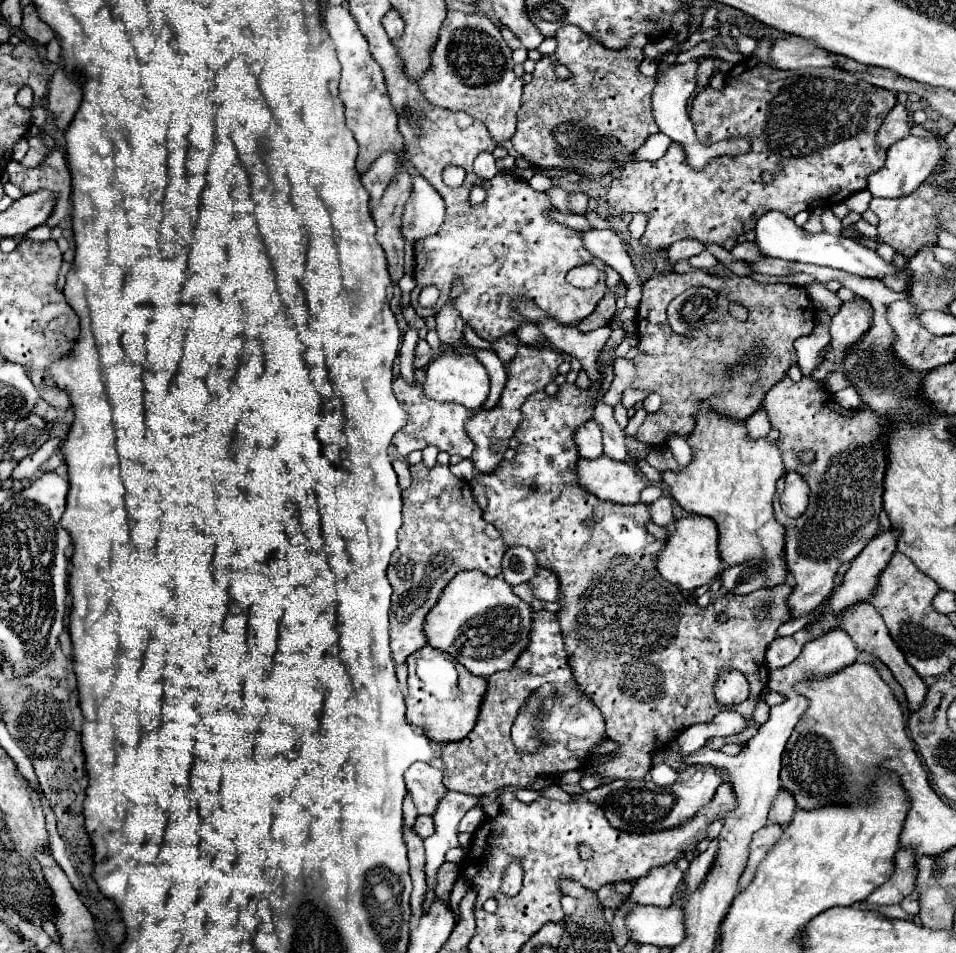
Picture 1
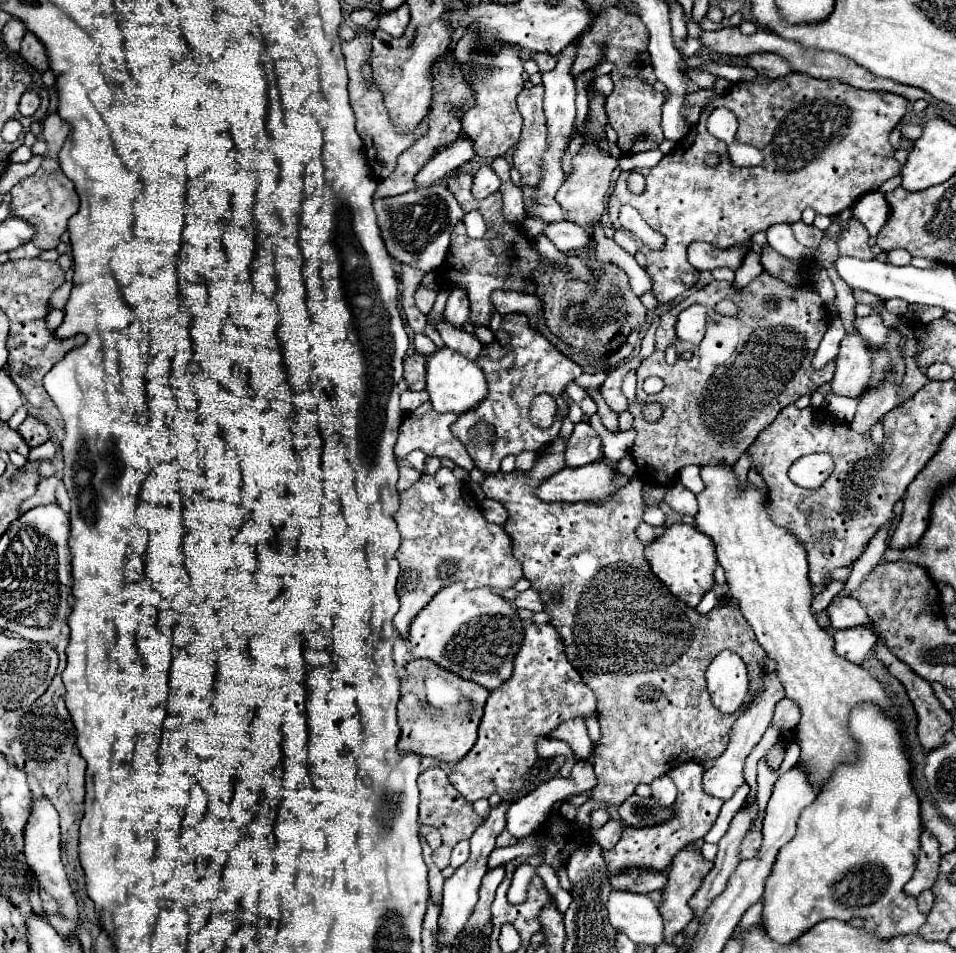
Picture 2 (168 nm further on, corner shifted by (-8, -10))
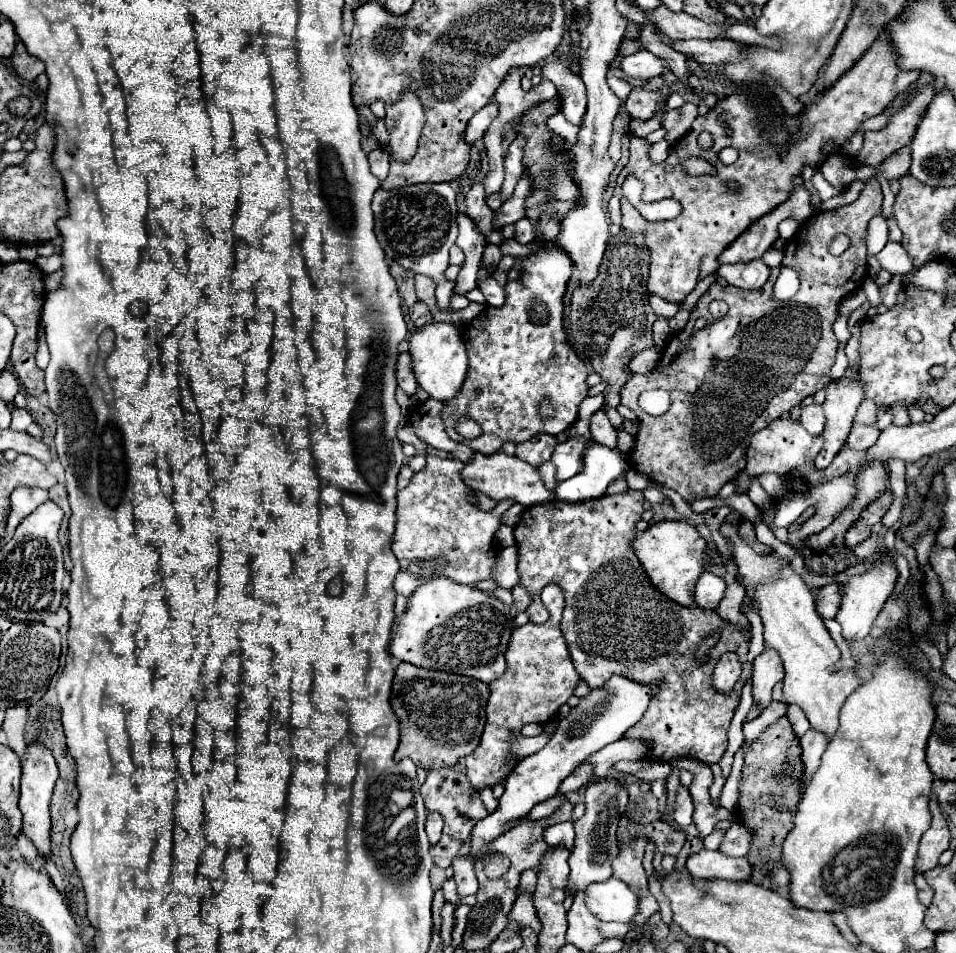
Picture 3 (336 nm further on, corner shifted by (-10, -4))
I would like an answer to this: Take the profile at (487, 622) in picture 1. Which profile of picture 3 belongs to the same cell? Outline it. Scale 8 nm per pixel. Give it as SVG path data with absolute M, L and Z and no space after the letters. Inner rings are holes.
M435 578L419 586L407 600L405 612L395 618L389 654L419 668L463 674L489 684L505 672L505 650L511 632L509 606L493 594L447 578Z

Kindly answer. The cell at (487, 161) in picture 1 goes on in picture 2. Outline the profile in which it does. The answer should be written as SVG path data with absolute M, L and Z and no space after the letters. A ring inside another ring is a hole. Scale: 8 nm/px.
M481 166L473 180L473 190L471 190L473 196L485 198L485 196L497 192L499 188L501 188L501 178L495 174L495 170L491 166Z

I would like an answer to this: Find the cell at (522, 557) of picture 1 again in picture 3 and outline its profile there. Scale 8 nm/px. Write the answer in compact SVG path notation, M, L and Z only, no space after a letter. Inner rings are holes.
M516 545L502 548L497 552L497 562L493 566L493 580L501 588L513 588L515 584L519 584Z

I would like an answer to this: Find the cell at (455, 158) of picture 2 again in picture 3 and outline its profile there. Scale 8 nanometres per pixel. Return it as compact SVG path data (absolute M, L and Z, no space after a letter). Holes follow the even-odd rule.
M491 102L491 104L487 104L485 108L481 108L479 112L475 112L475 116L469 120L469 126L467 126L467 130L465 130L465 140L467 140L469 144L481 140L483 134L485 134L485 130L489 128L489 124L491 124L491 120L493 120L495 116L497 116L497 104L495 104L495 102Z

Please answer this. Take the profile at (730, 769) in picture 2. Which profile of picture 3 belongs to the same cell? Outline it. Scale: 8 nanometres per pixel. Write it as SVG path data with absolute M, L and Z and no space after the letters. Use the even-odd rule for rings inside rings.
M773 648L763 650L753 662L753 698L765 710L771 704L773 686L783 680L783 664Z

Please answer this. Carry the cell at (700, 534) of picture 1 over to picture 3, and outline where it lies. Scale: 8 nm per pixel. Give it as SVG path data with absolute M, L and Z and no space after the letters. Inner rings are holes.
M683 520L681 522L655 522L645 532L637 534L631 546L635 548L635 556L639 558L647 578L659 592L667 594L677 604L693 606L693 588L709 564L707 542L699 536L695 526Z

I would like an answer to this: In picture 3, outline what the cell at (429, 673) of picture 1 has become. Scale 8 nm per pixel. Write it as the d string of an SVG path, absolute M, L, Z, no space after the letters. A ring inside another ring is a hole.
M401 662L395 668L391 688L391 708L401 728L395 762L407 756L415 762L415 766L425 770L455 766L479 746L485 726L487 698L489 686L485 682L437 670L423 670Z

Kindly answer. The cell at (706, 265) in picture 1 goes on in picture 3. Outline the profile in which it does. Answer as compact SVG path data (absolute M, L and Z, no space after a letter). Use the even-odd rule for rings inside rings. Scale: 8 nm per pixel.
M757 258L745 264L723 264L717 274L731 286L743 290L759 290L769 278L769 266L761 258Z

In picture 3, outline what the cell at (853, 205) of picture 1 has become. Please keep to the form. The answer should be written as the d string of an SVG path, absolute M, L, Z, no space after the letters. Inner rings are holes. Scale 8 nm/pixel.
M877 216L869 222L869 234L867 234L867 252L869 256L875 256L881 252L887 244L887 224L885 216Z

